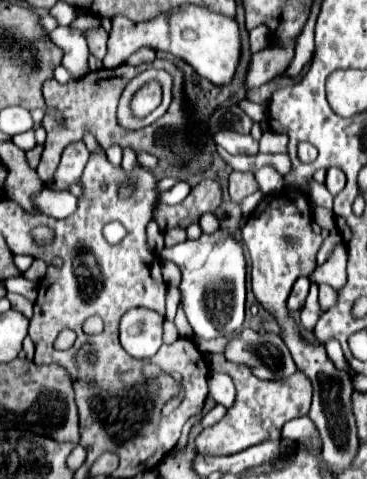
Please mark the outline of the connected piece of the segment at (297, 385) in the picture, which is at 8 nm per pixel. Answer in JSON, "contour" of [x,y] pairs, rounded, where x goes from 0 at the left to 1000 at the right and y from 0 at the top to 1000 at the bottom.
{"contour":[[[569,739],[564,756],[575,772],[613,777],[635,789],[640,810],[646,810],[646,831],[602,881],[591,881],[575,894],[559,894],[531,914],[531,931],[542,948],[575,948],[575,952],[613,948],[619,952],[619,948],[657,944],[689,927],[706,927],[728,914],[760,914],[766,889],[782,877],[831,868],[842,860],[853,802],[847,793],[837,793],[837,785],[826,785],[826,777],[804,777],[798,785],[777,793],[706,793],[689,785],[689,777],[668,760],[635,760],[613,752],[602,739]]]}

